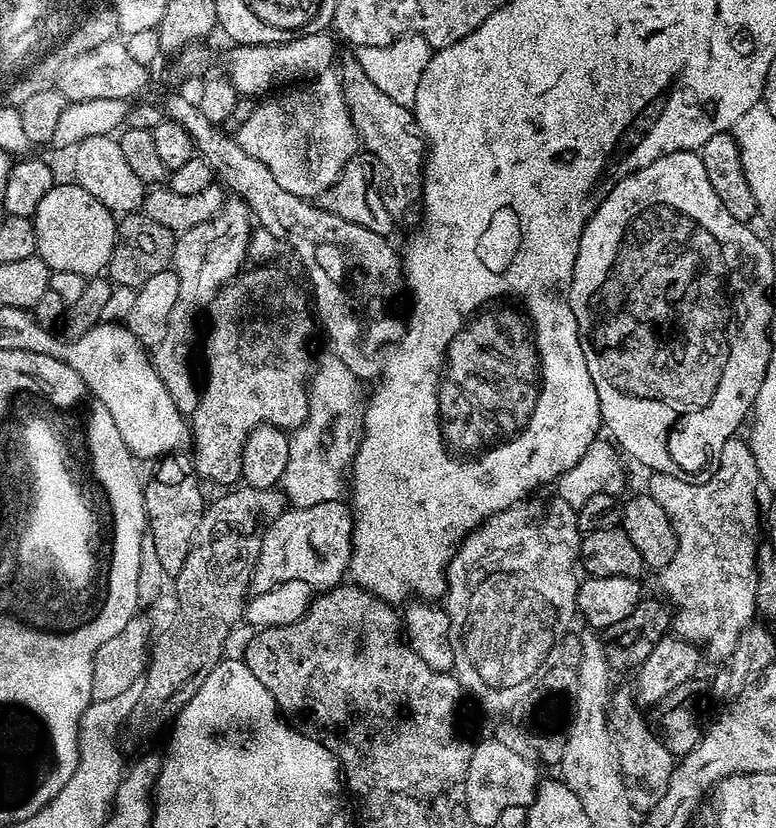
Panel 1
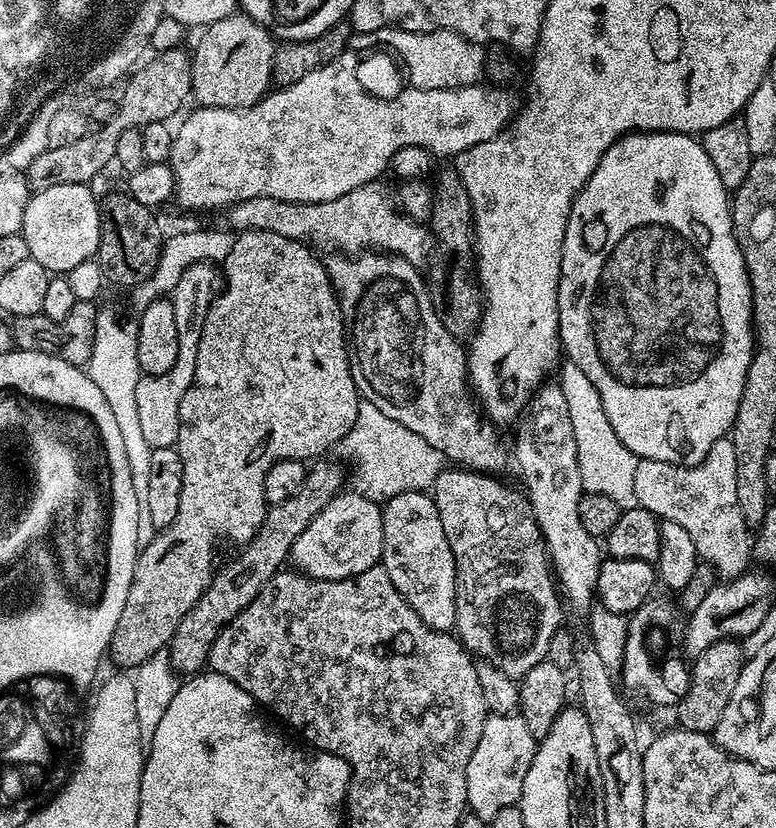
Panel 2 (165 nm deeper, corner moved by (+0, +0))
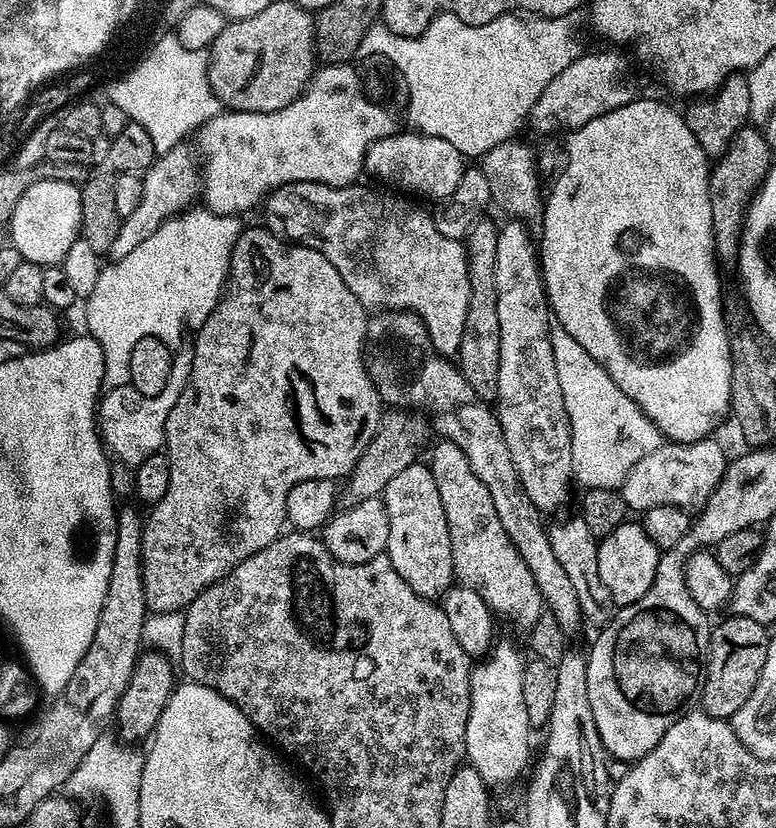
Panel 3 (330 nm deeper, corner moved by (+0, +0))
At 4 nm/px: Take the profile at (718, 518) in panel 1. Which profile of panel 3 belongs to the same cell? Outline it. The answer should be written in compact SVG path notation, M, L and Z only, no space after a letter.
M716 438L696 440L693 444L664 442L630 470L629 476L618 490L628 509L636 514L643 514L647 508L667 504L700 510L722 482L729 463L730 456L724 453L723 446Z

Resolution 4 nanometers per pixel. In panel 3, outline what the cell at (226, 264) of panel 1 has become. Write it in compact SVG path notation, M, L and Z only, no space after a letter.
M180 346L175 349L170 379L162 389L162 394L143 396L138 394L136 388L123 384L117 388L107 389L101 395L98 401L98 431L105 449L115 459L117 456L122 463L135 466L164 448L166 418L170 418L170 410L174 410L174 402L178 402L178 394L182 394L190 378L192 348L184 347Z

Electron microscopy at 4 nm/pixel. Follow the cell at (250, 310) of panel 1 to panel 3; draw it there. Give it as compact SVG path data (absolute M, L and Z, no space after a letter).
M263 226L257 228L245 227L241 231L238 242L232 251L230 262L230 270L228 271L228 283L224 289L223 296L216 303L216 309L208 315L206 322L201 324L195 333L196 344L192 348L192 365L190 366L190 378L186 382L186 386L182 390L182 394L178 394L178 402L174 402L174 410L170 410L170 418L166 418L166 434L164 435L164 448L170 462L170 486L166 489L166 495L160 499L157 504L151 505L150 511L147 513L144 522L144 533L142 534L142 586L146 594L146 602L148 603L149 613L157 612L178 612L187 609L190 602L194 602L194 598L198 598L198 594L202 590L206 590L214 582L218 582L223 576L228 575L228 570L234 566L238 566L238 562L246 562L246 558L250 558L250 554L254 554L258 550L266 550L266 546L270 546L270 542L274 542L285 531L288 515L286 514L286 498L290 498L290 490L294 490L294 486L298 486L298 482L303 480L334 480L339 481L341 478L347 477L352 471L352 467L358 462L358 458L364 453L366 448L370 446L370 440L374 438L374 434L380 425L380 417L382 415L382 401L378 390L372 381L372 375L369 372L369 365L366 363L366 352L364 356L364 340L369 339L368 321L370 319L369 309L354 294L354 290L350 290L350 286L346 286L346 282L342 282L342 274L338 274L338 270L334 270L334 266L330 262L330 258L326 258L326 254L322 254L313 248L307 248L301 244L290 244L286 240L280 240L273 232L268 231Z

